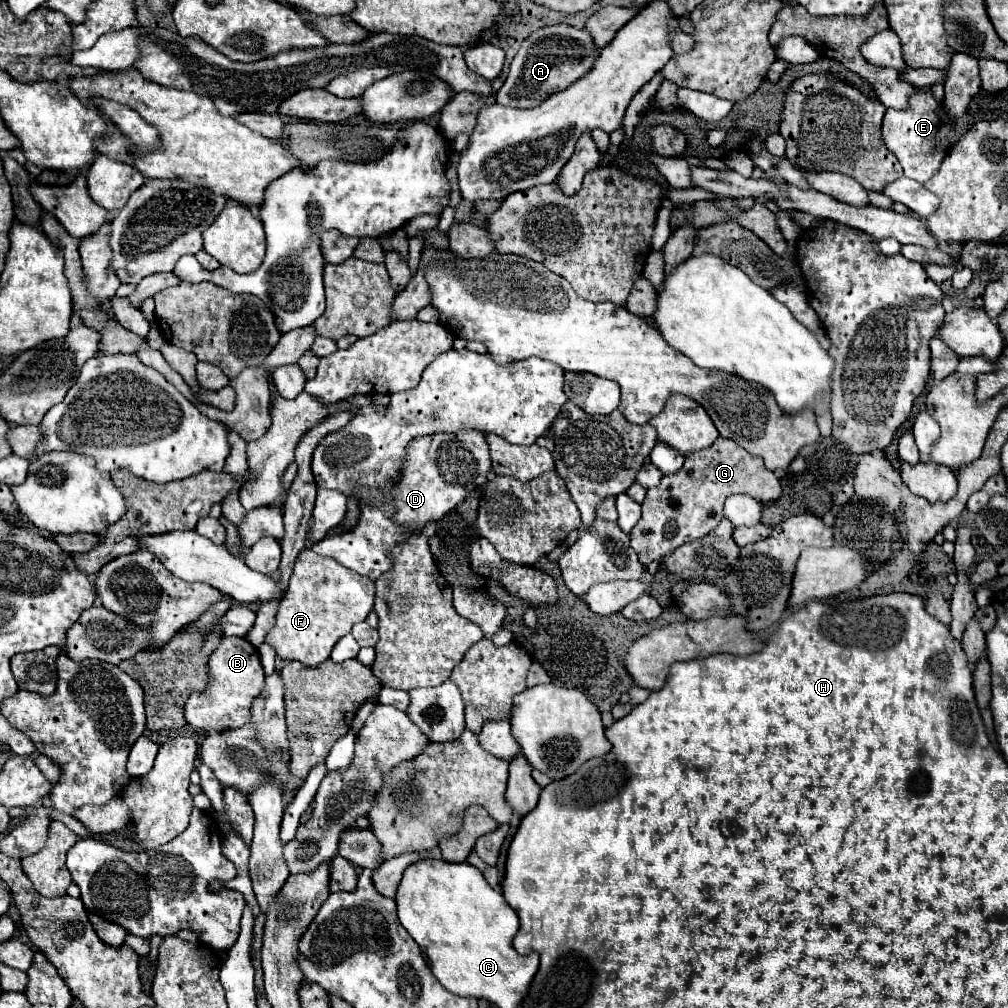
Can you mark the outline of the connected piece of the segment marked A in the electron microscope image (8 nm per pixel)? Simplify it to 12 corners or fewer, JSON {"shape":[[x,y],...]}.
{"shape":[[587,29],[535,31],[495,99],[531,109],[593,69]]}

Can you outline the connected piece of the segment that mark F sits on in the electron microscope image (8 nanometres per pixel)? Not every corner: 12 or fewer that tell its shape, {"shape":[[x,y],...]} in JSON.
{"shape":[[301,551],[265,643],[319,667],[375,583]]}

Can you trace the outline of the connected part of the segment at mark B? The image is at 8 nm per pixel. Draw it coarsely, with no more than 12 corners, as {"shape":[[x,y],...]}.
{"shape":[[223,637],[209,685],[185,703],[195,729],[239,729],[265,687],[257,649]]}

